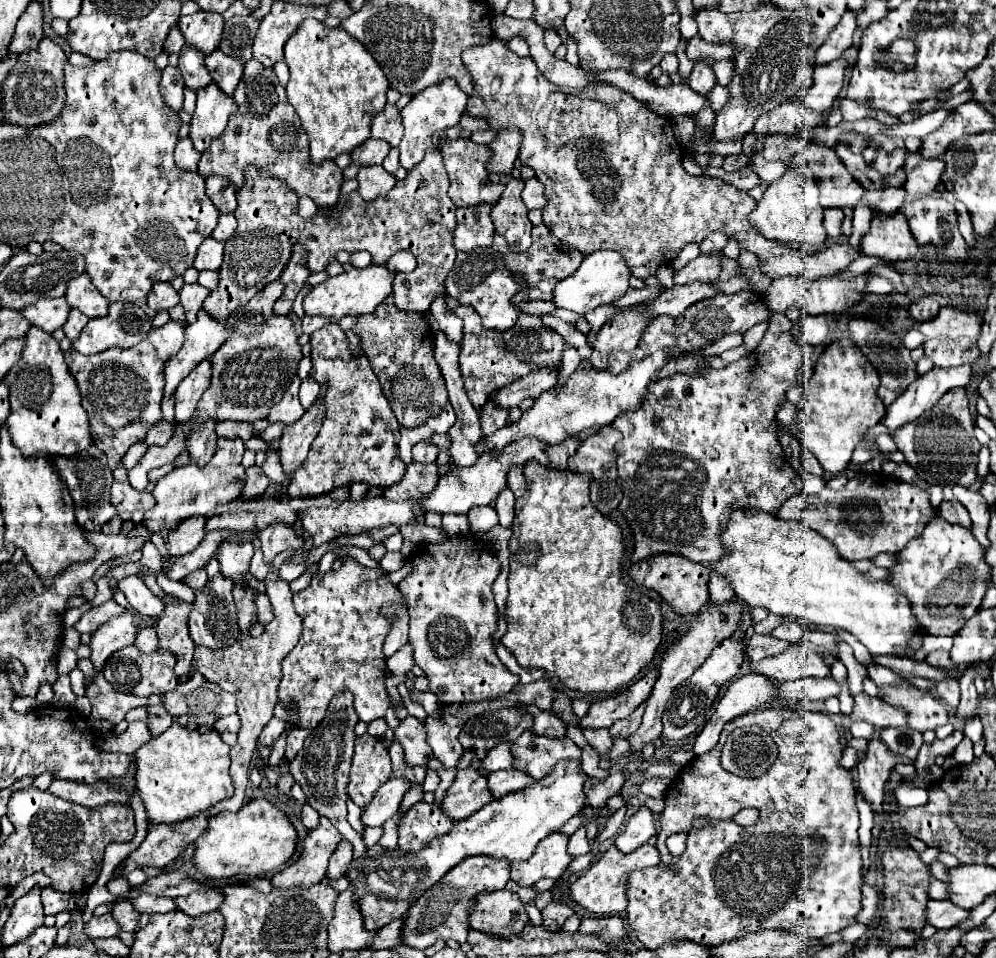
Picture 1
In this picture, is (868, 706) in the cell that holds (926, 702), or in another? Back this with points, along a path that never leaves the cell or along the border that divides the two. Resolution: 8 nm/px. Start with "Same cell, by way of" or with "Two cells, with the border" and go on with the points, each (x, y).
Two cells, with the border (880, 698), (895, 707), (902, 708), (909, 716), (908, 726)

